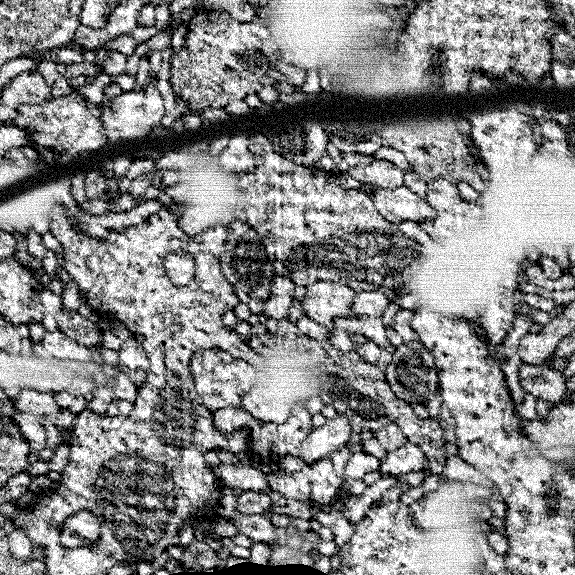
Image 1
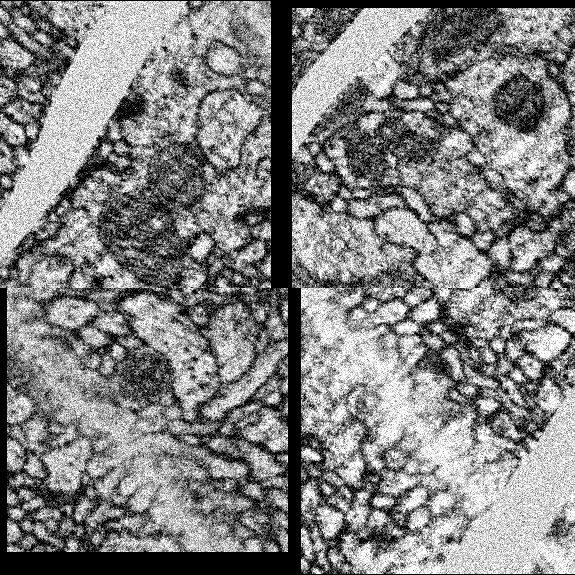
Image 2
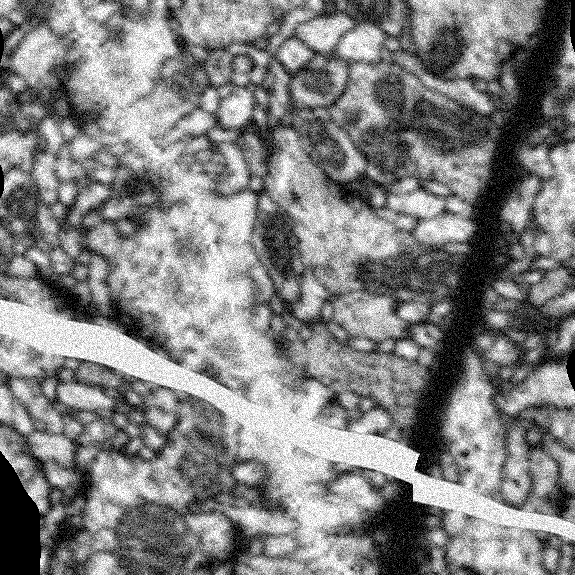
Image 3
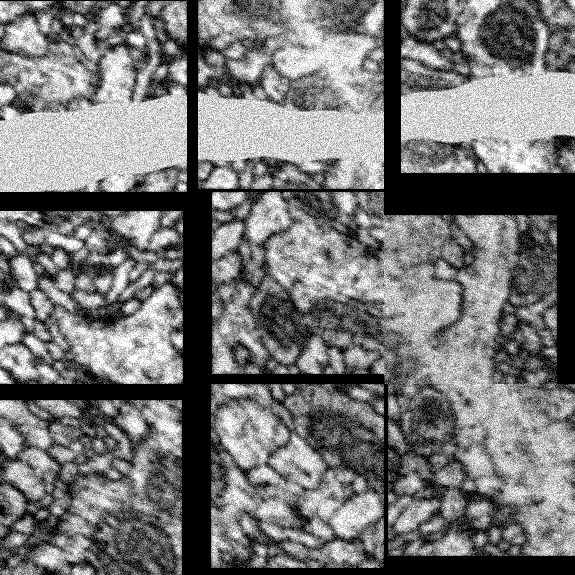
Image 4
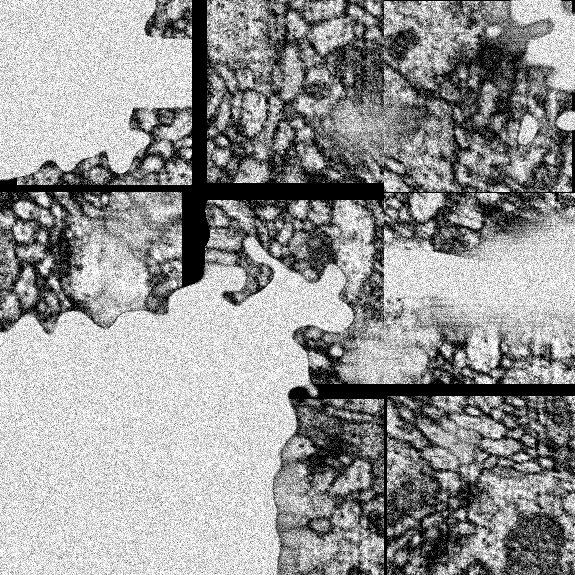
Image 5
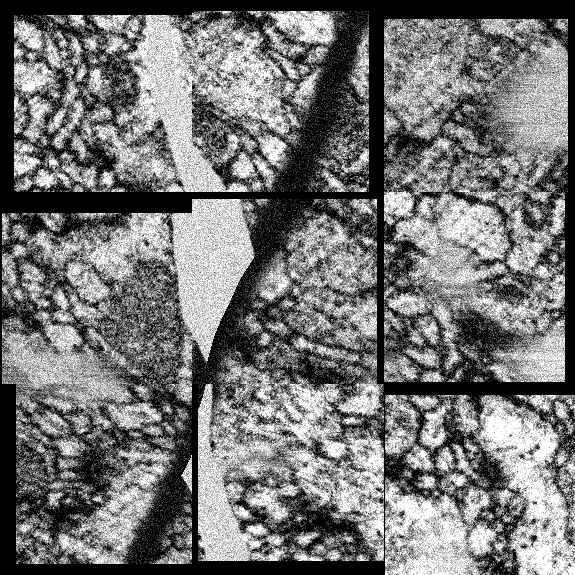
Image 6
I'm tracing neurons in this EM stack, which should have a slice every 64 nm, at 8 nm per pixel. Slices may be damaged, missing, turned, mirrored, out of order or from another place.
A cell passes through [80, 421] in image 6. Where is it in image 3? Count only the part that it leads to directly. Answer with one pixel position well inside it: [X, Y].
[74, 428]

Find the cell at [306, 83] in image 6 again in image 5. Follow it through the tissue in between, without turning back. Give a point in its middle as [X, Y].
[293, 77]

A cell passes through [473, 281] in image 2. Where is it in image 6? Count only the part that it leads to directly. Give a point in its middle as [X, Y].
[479, 226]

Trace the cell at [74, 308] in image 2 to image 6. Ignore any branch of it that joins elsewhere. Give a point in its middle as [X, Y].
[408, 304]

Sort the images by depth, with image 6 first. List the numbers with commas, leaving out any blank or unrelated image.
6, 5, 3, 1, 4, 2

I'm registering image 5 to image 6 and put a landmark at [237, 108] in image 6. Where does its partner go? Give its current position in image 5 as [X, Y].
[234, 59]

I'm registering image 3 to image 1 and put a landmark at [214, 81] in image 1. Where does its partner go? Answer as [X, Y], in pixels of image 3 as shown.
[224, 16]

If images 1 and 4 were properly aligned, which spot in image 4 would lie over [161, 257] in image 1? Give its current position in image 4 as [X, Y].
[164, 331]

